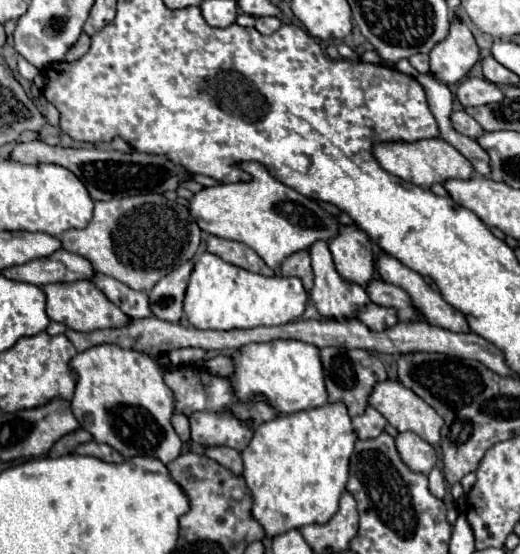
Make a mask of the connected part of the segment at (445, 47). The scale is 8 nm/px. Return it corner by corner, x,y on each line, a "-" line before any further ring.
452,20
448,38
430,52
430,72
444,84
456,84
478,62
480,48
474,42
470,28

